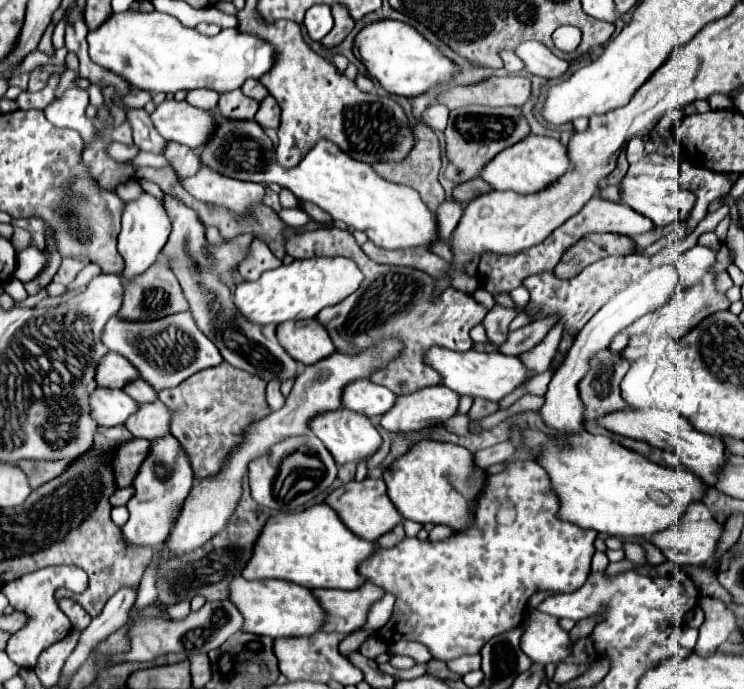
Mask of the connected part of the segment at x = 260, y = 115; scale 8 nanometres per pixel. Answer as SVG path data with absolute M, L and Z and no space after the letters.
M267 96L261 100L259 112L255 114L255 120L263 126L263 128L277 128L281 122L281 108L277 104L277 100L273 96Z

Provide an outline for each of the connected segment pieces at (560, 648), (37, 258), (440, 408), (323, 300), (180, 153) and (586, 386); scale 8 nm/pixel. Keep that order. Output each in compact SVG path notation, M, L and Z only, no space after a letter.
M529 612L525 618L525 632L521 636L521 650L535 664L559 664L571 656L571 638L559 628L559 620L543 612Z
M29 246L27 250L23 250L19 256L17 256L17 270L15 270L15 276L21 280L21 282L29 282L33 280L45 266L45 256L39 248L35 246Z
M429 386L419 392L399 396L395 406L381 418L387 432L417 432L443 424L459 410L461 396L447 386Z
M309 258L309 260L293 260L289 266L279 266L275 270L267 270L255 282L241 282L235 288L235 306L245 320L251 324L267 326L281 324L287 320L303 320L315 318L319 310L333 306L353 294L363 282L363 272L359 272L357 264L351 258Z
M169 142L163 156L171 162L171 166L173 166L173 170L177 172L179 178L187 178L187 176L195 174L199 170L199 166L201 166L197 152L183 146L183 144Z
M607 348L599 352L591 364L591 372L579 384L581 398L587 404L585 420L599 420L609 412L629 410L631 406L621 398L619 388L629 370L629 362Z

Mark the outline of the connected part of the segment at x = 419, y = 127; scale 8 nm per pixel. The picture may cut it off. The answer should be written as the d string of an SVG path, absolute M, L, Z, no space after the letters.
M415 124L413 128L415 132L415 146L409 154L409 158L401 164L391 164L391 162L379 162L379 164L373 164L375 172L379 172L381 178L389 180L389 182L395 182L395 184L405 184L405 186L411 186L413 190L417 190L421 194L421 200L425 202L425 206L431 210L431 212L437 212L437 208L445 202L445 190L443 186L439 184L439 170L441 170L441 146L439 146L439 138L437 134L425 126L425 124Z

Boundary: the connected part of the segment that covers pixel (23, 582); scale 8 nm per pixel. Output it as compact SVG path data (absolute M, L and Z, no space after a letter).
M47 566L47 568L35 570L31 574L25 574L19 580L13 580L1 588L1 592L7 596L9 604L15 610L21 610L29 616L29 622L9 638L7 648L5 648L7 656L17 666L35 668L39 654L47 646L63 640L71 632L71 622L67 620L67 616L57 606L55 590L57 588L69 588L73 592L83 592L85 586L87 586L87 574L83 570L79 570L77 566Z

